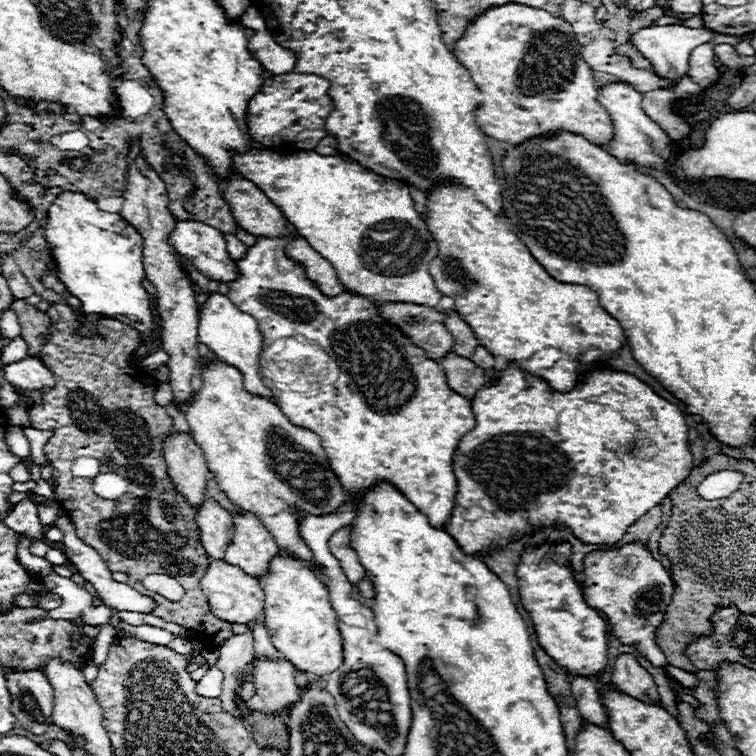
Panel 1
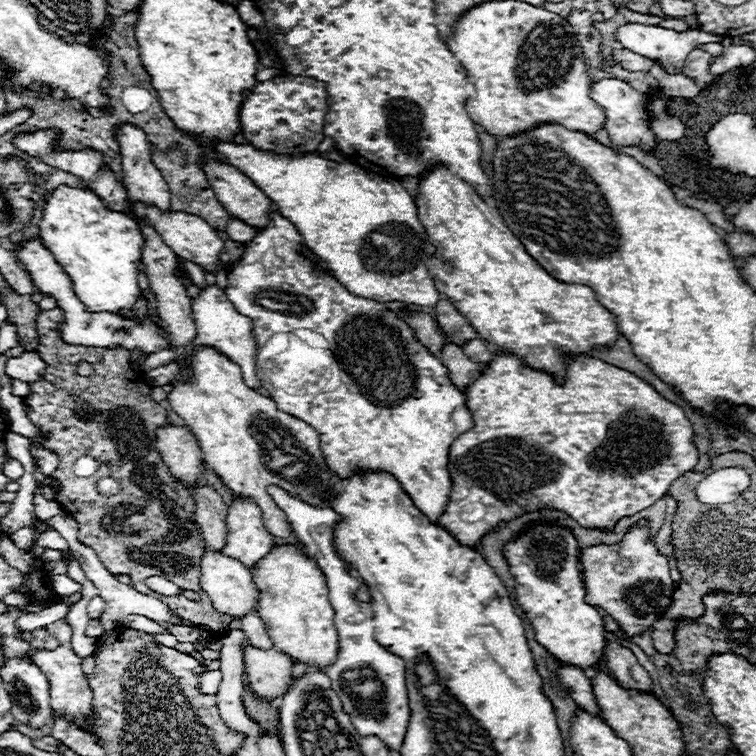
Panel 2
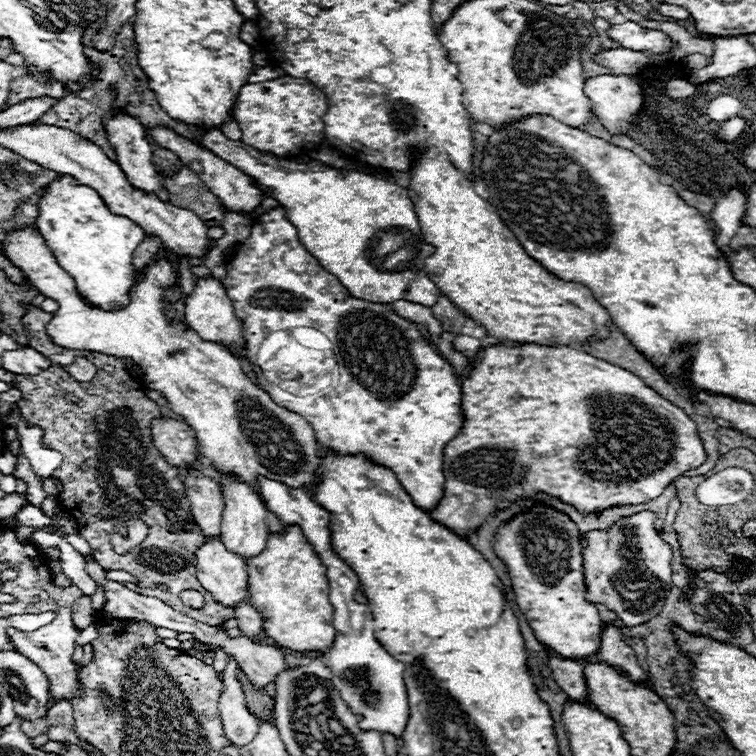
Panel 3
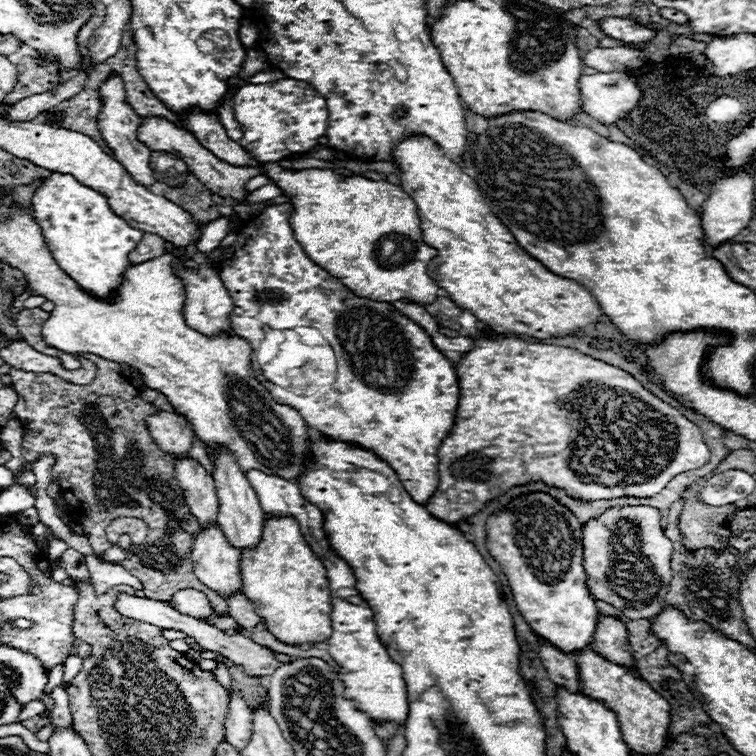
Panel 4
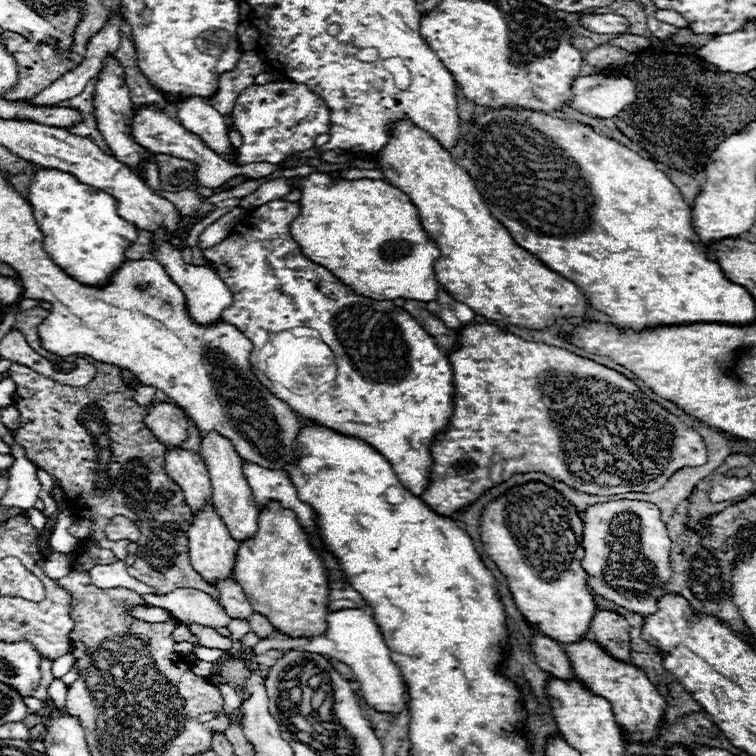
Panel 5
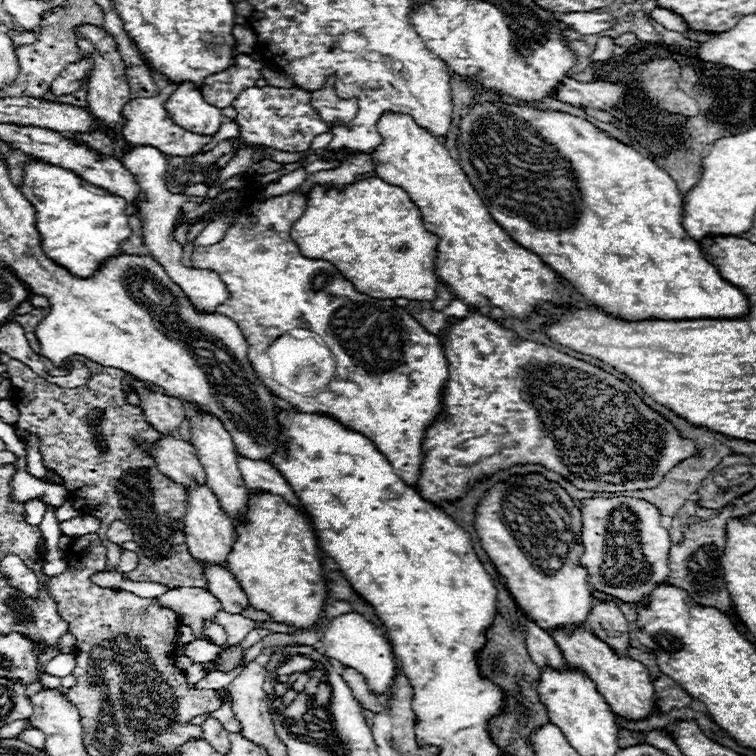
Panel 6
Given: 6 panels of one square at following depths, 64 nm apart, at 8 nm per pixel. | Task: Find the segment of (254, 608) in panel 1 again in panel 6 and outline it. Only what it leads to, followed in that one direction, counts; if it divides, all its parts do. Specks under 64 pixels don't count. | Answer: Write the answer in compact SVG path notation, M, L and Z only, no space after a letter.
M200 486L188 492L188 514L184 518L184 532L186 544L190 544L190 554L198 564L204 568L206 564L228 564L228 554L234 546L234 526L232 520L220 510L216 496L210 492L208 486Z

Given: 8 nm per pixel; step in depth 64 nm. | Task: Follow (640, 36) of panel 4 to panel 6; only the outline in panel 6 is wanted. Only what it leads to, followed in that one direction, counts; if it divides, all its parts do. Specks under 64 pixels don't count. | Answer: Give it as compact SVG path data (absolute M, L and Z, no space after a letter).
M570 12L564 14L562 22L580 34L600 34L614 26L614 16L606 12Z

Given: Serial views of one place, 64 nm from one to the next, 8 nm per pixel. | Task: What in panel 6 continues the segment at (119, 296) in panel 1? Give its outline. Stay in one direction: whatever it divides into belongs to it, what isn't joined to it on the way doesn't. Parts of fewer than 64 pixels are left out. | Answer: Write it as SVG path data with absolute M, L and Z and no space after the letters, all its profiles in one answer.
M34 160L26 166L20 190L36 208L36 228L42 236L42 250L50 260L62 264L62 268L70 268L74 276L94 276L98 264L110 256L120 256L120 244L132 236L128 216L124 214L126 202L104 188L84 182L70 170Z

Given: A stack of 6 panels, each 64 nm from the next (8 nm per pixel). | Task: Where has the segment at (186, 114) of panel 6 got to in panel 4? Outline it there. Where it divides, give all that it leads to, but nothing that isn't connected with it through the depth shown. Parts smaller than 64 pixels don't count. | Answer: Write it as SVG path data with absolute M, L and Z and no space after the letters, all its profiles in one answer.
M196 110L184 118L184 124L198 142L220 160L232 166L262 166L264 176L274 182L284 196L290 196L294 208L290 224L304 252L318 266L342 280L342 284L346 284L356 296L374 302L412 300L418 304L432 304L438 298L440 288L426 272L428 262L438 252L424 244L416 204L400 186L356 174L342 176L320 168L288 170L282 168L280 162L254 160L250 152L226 136L224 126L214 114Z

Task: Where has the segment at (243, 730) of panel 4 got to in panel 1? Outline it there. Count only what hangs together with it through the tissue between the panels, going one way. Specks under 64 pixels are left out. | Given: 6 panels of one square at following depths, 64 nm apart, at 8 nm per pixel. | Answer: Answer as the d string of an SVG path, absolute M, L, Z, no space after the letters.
M252 632L232 636L230 640L220 646L220 658L216 662L216 668L222 670L224 682L222 682L222 708L232 712L234 716L242 718L240 710L236 708L236 698L238 698L238 686L240 686L240 674L244 666L254 658L254 638Z

